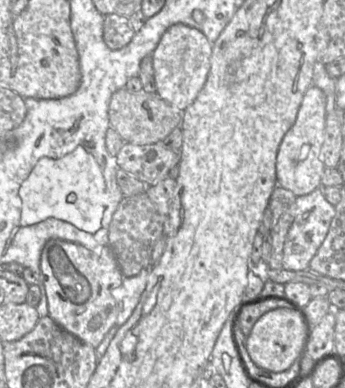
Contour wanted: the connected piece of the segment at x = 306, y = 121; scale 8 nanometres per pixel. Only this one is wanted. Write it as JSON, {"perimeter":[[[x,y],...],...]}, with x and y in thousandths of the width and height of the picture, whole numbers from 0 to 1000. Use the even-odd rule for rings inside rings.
{"perimeter":[[[899,222],[875,255],[855,314],[820,351],[800,405],[803,479],[843,492],[855,505],[890,503],[930,482],[942,425],[928,407],[945,320],[945,253],[936,235]]]}

